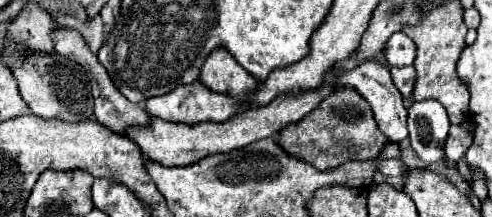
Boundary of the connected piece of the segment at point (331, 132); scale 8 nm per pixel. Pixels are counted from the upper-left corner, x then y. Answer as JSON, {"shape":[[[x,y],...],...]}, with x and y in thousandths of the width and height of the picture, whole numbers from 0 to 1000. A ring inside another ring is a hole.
{"shape":[[[697,401],[657,456],[612,558],[583,576],[571,604],[567,659],[587,714],[632,751],[648,788],[669,788],[705,742],[766,733],[791,641],[783,641],[783,622],[770,604],[746,456],[713,401]]]}

